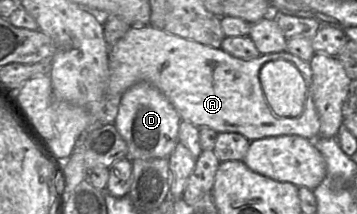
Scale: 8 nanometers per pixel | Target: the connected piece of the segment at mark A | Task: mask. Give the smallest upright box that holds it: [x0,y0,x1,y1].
[107,25,320,141]

